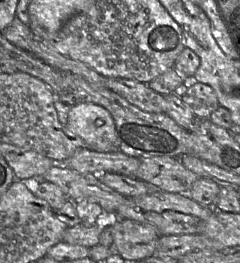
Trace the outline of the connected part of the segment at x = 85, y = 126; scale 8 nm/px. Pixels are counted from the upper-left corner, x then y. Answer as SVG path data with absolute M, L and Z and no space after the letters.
M85 102L71 106L66 128L79 136L87 148L93 151L118 151L114 119L101 105Z

